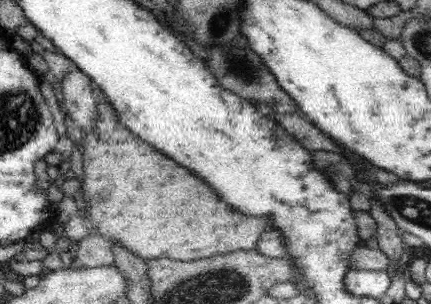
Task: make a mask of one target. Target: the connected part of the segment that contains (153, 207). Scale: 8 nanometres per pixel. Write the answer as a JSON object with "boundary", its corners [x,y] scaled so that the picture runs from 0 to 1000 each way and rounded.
{"boundary":[[[227,336],[227,378],[223,378],[227,405],[216,424],[216,438],[206,447],[200,438],[188,470],[193,503],[195,539],[195,589],[186,602],[186,622],[190,622],[190,641],[195,641],[197,684],[195,694],[204,697],[204,707],[218,727],[223,727],[223,747],[232,760],[230,776],[244,783],[251,796],[276,816],[292,819],[297,829],[309,832],[313,842],[327,845],[332,855],[350,855],[385,842],[404,859],[450,859],[459,849],[492,845],[501,832],[531,836],[552,822],[592,822],[594,799],[608,766],[615,766],[624,747],[624,727],[617,727],[613,714],[561,714],[557,701],[543,701],[538,688],[524,688],[524,674],[515,674],[515,661],[506,661],[506,648],[497,648],[497,635],[487,635],[487,615],[469,595],[459,595],[459,582],[450,582],[436,556],[422,556],[418,543],[404,543],[404,530],[394,530],[390,516],[376,516],[376,503],[367,503],[364,490],[357,490],[353,477],[339,464],[325,461],[316,444],[309,444],[295,421],[278,418],[274,378],[251,336]]]}

